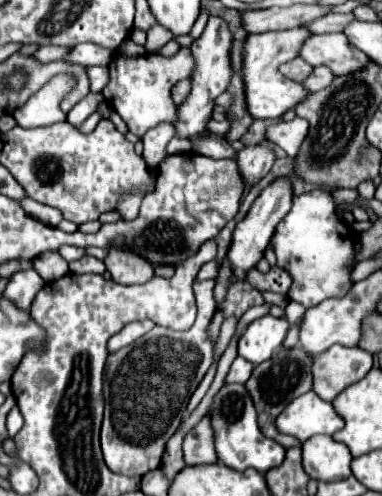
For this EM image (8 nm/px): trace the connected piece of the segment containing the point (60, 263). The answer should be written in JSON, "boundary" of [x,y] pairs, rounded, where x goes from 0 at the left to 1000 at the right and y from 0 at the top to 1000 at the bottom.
{"boundary":[[[120,508],[89,520],[89,544],[120,565],[136,569],[168,552],[178,552],[178,528],[152,508]]]}

